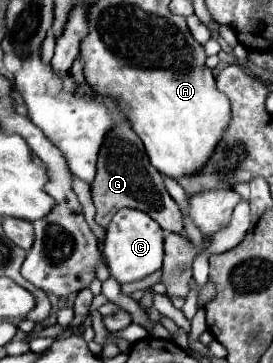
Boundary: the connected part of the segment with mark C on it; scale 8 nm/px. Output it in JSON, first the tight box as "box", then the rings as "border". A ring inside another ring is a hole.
{"box":[103,209,163,283],"border":[[[119,209],[107,227],[103,255],[109,267],[109,275],[119,283],[131,283],[145,279],[153,271],[161,269],[163,261],[163,229],[147,213],[137,209]]]}

